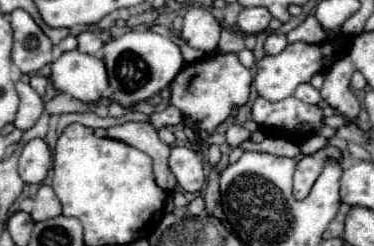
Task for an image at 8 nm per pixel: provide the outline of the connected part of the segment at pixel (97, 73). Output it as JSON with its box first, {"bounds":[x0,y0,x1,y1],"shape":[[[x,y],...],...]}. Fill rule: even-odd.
{"bounds":[51,51,109,103],"shape":[[[67,51],[51,63],[53,87],[83,103],[95,103],[103,97],[109,83],[105,79],[105,63],[99,57],[81,51]]]}

